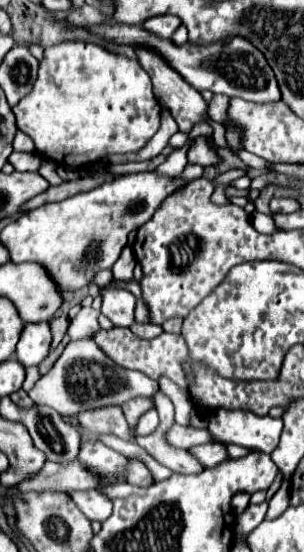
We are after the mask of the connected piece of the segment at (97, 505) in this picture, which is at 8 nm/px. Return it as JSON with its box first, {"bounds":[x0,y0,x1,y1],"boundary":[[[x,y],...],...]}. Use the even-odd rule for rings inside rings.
{"bounds":[69,491,111,521],"boundary":[[[71,491],[69,497],[75,501],[75,505],[81,509],[81,513],[85,513],[87,519],[91,521],[105,521],[111,515],[111,501],[107,501],[107,497],[99,491]]]}

